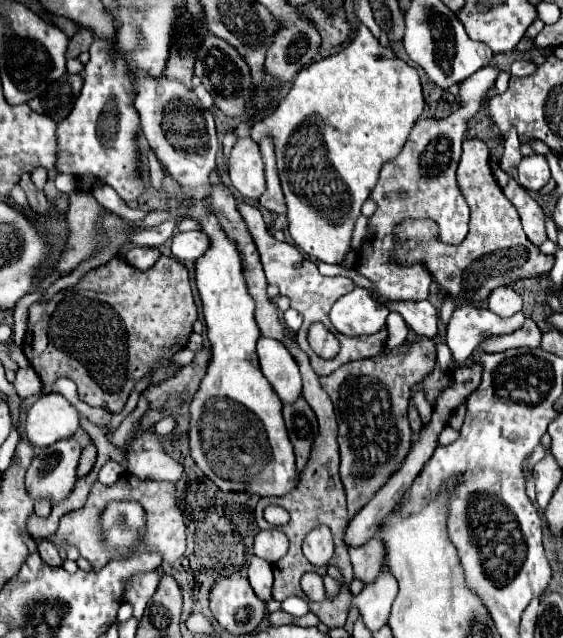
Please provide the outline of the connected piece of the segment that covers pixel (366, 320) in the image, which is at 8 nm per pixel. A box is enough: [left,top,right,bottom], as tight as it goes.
[329,290,389,336]

